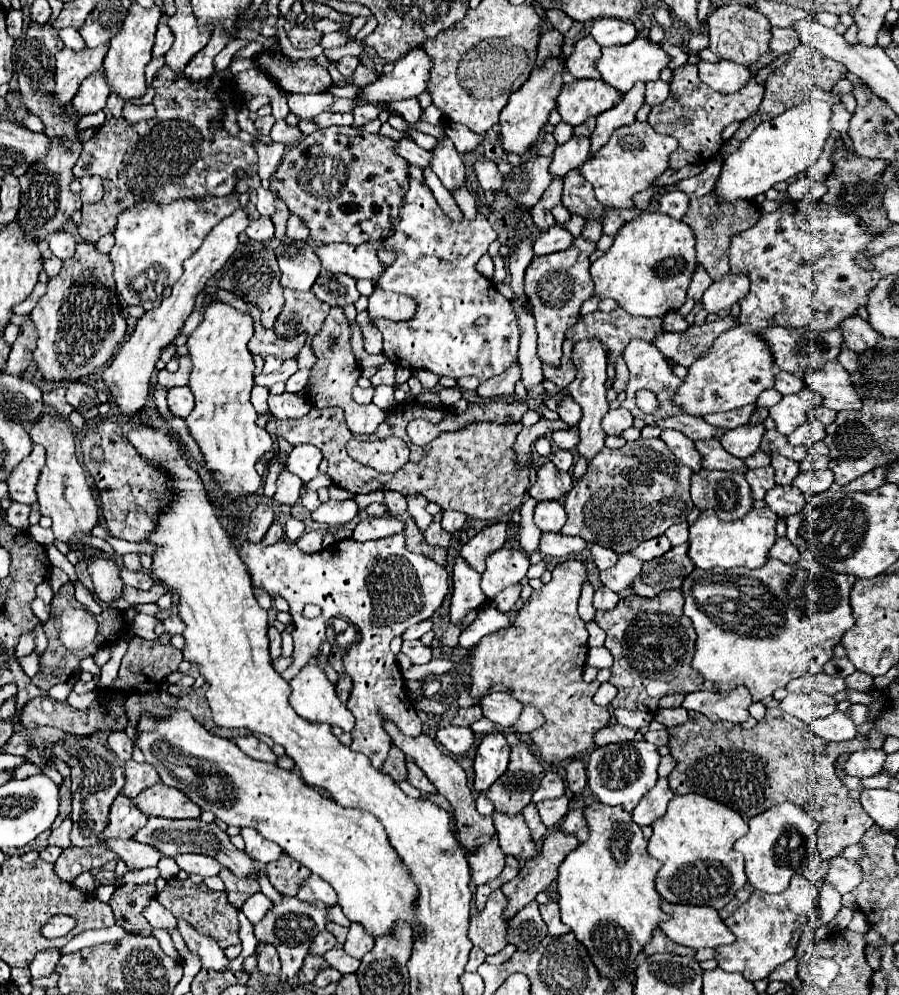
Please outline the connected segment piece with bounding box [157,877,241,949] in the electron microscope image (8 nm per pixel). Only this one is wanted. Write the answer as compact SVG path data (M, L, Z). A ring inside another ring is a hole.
M169 879L165 889L157 895L157 901L165 905L175 917L181 917L189 921L199 933L205 933L213 937L223 949L229 945L239 945L239 919L237 909L227 901L225 891L211 891L205 883L193 883L193 881L181 881L181 879Z

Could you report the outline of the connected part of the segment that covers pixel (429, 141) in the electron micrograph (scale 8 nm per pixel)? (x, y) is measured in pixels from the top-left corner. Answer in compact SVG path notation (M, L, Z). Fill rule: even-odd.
M407 129L407 135L419 145L419 147L423 147L423 149L431 149L437 141L435 141L435 137L431 137L431 135L427 135L427 133L421 133L421 131L417 131L417 129Z

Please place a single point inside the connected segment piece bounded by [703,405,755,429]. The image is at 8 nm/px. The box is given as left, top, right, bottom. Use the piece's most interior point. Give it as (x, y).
(737, 417)

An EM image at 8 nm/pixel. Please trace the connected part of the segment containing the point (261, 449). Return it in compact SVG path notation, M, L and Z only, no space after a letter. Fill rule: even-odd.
M219 301L205 307L203 323L191 333L187 347L193 361L189 389L195 397L195 409L185 423L189 435L203 453L205 469L221 487L227 499L241 499L255 495L261 489L262 477L255 471L255 461L271 451L271 435L255 423L257 411L249 401L253 389L253 357L247 341L253 337L253 321L231 305Z

